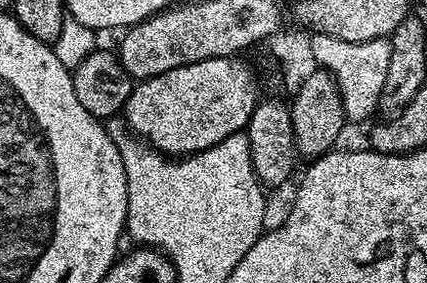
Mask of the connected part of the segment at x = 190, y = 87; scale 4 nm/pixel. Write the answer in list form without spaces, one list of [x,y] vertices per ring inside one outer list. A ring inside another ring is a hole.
[[[237,57],[208,59],[140,80],[125,103],[123,119],[128,130],[166,157],[194,155],[197,151],[223,141],[228,135],[244,132],[257,107],[259,96],[252,73],[239,60]]]

